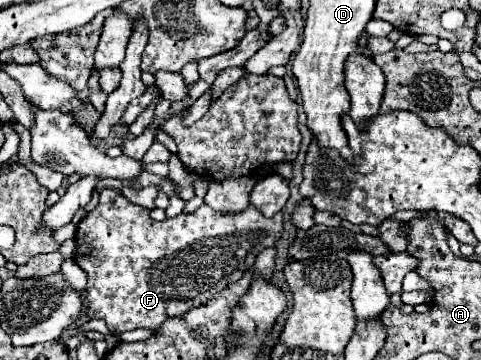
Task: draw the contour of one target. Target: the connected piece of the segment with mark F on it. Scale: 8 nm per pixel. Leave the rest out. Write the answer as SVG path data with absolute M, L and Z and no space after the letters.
M103 189L99 205L87 213L87 217L77 225L77 249L75 261L87 271L87 315L103 319L107 327L121 335L123 331L147 327L159 331L167 317L183 315L191 307L203 305L217 291L225 289L229 283L239 281L243 273L255 263L257 255L273 247L283 231L283 213L275 217L265 217L261 211L247 207L241 213L217 213L207 205L201 205L191 215L177 215L165 221L149 219L149 211L141 205L129 203L119 191Z

